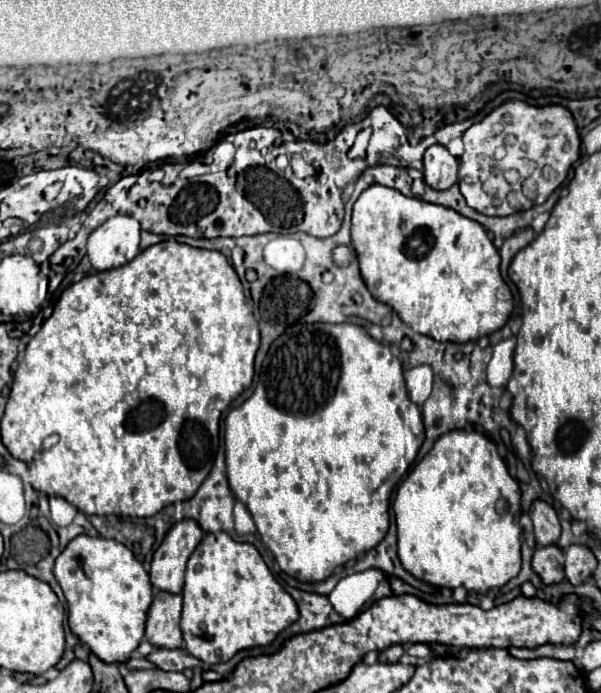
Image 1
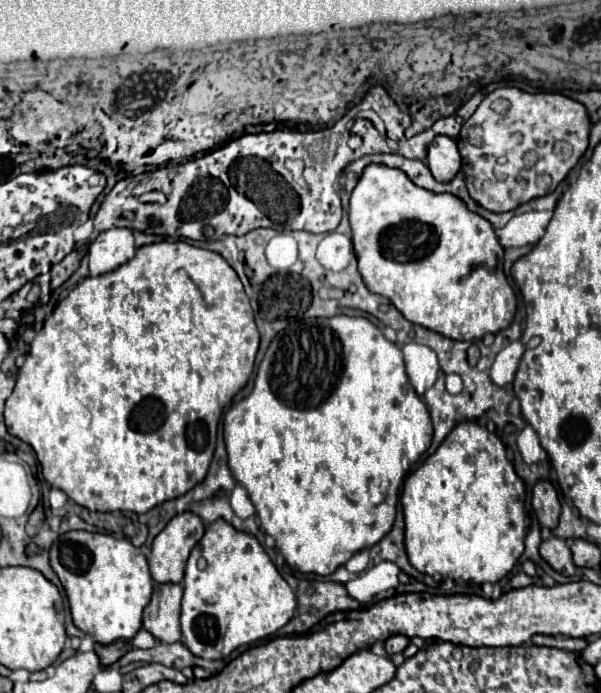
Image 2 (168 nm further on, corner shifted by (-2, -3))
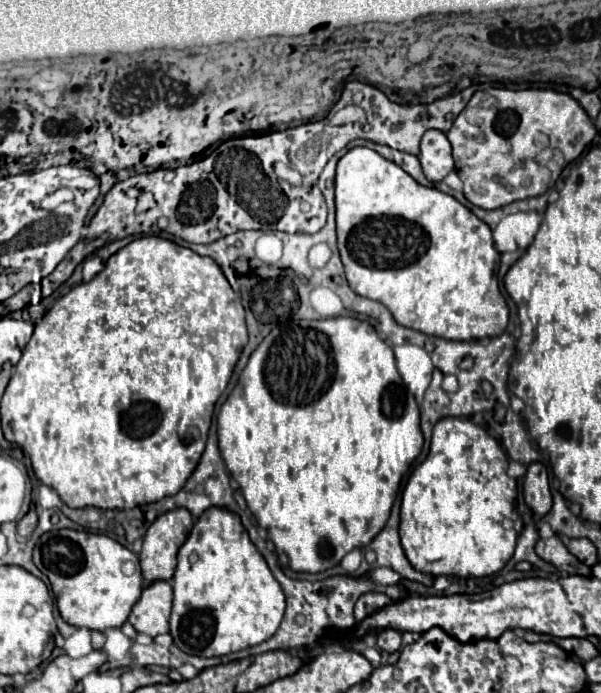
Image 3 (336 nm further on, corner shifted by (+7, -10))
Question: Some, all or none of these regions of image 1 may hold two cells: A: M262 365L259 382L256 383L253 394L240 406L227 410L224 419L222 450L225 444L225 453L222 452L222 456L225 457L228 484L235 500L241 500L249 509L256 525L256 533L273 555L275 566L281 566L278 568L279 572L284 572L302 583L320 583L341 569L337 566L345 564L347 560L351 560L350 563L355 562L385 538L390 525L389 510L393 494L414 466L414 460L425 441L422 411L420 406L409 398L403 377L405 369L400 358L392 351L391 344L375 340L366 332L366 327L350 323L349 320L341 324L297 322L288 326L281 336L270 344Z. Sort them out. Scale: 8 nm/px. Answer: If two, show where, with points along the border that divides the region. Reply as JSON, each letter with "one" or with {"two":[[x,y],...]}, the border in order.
{"A":"one"}

